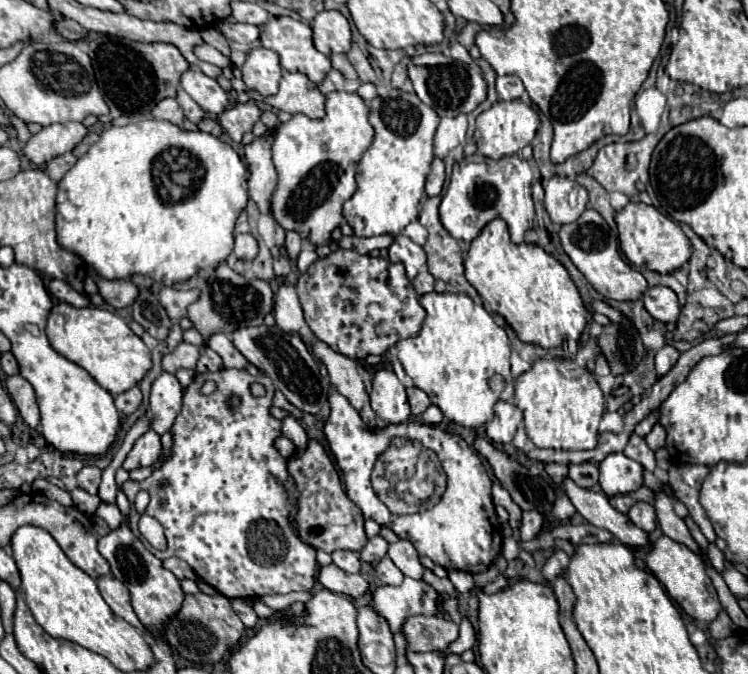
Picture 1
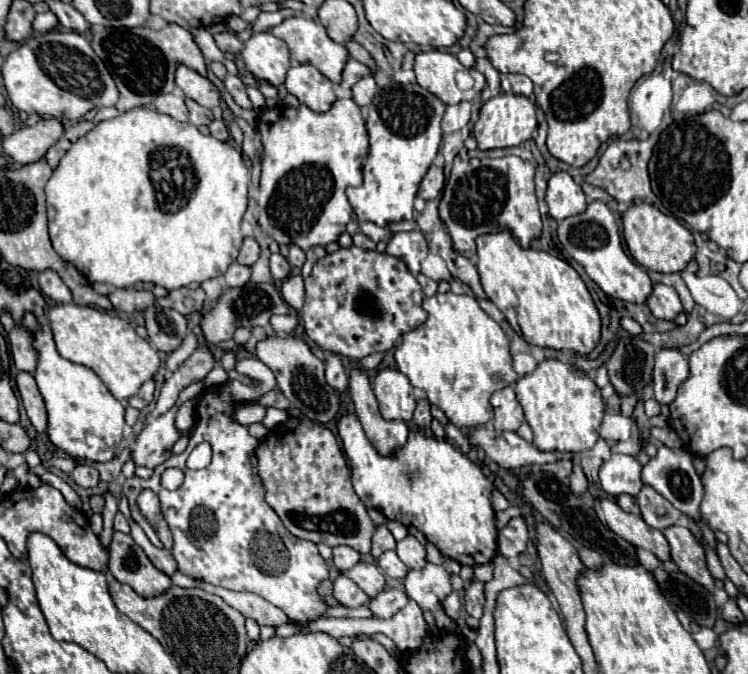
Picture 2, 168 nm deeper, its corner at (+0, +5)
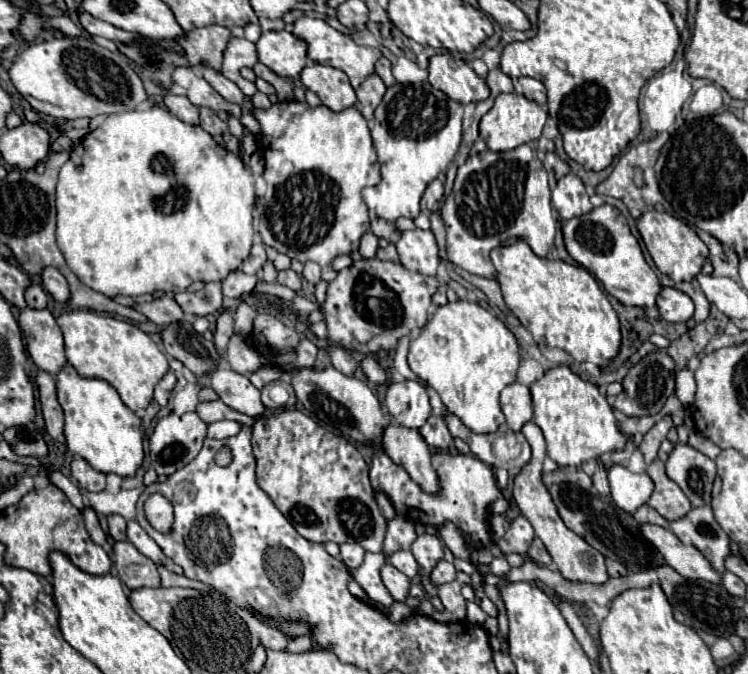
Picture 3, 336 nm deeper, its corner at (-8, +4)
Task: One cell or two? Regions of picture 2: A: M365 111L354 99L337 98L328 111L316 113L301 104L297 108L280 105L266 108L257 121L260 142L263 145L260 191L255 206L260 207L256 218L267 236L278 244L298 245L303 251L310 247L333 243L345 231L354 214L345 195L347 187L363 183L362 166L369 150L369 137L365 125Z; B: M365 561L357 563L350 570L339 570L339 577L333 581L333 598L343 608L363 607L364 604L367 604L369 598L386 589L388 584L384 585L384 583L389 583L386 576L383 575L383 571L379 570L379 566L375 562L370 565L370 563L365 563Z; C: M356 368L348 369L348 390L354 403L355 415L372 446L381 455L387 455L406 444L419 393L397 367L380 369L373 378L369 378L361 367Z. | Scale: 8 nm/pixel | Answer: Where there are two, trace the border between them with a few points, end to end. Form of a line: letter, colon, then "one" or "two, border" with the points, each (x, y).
A: one
B: two, border (339, 575), (341, 574), (349, 578), (368, 598)
C: two, border (372, 378), (370, 384), (379, 413), (385, 419), (399, 419), (409, 425)

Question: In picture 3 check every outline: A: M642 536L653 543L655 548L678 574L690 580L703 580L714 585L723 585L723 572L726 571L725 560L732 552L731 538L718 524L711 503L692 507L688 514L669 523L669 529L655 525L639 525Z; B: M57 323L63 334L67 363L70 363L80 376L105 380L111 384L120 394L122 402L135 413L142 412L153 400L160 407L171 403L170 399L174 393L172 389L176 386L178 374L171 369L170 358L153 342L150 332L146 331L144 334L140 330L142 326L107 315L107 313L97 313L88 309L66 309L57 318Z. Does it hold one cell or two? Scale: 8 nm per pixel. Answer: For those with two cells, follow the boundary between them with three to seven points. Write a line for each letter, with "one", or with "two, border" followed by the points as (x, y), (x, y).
A: two, border (668, 529), (684, 544), (694, 545), (711, 565), (722, 573)
B: two, border (171, 370), (155, 385), (153, 399)

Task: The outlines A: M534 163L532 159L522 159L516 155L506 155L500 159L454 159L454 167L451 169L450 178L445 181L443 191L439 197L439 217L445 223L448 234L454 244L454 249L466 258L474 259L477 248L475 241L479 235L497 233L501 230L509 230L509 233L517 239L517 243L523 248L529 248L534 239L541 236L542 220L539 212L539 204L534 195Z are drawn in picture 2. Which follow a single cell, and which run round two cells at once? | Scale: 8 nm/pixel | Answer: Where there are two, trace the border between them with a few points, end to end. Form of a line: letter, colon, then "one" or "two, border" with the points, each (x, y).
A: one

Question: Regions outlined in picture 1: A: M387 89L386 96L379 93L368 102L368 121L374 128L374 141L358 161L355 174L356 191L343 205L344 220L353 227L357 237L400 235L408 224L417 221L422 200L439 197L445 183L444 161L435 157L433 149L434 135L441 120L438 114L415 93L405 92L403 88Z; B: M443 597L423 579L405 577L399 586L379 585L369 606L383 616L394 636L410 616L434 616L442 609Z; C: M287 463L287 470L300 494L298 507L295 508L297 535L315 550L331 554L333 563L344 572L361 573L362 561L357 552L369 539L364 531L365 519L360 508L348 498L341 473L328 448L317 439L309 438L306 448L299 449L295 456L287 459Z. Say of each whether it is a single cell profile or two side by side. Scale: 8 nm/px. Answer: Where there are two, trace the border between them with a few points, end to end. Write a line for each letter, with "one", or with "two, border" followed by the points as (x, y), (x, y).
A: two, border (434, 156), (424, 183), (425, 197)
B: one
C: two, border (356, 553), (348, 549), (336, 549), (331, 555)

